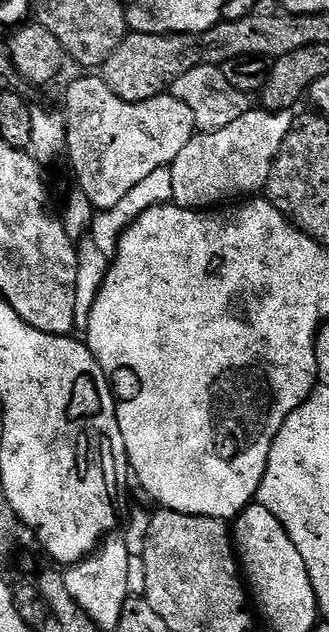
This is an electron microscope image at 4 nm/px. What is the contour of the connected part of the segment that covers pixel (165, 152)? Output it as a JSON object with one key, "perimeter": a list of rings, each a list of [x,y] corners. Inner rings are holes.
{"perimeter":[[[100,76],[80,78],[77,82],[70,83],[64,106],[67,121],[66,156],[72,160],[78,188],[85,192],[97,211],[114,208],[114,204],[119,204],[126,192],[130,192],[130,188],[142,184],[150,172],[171,167],[182,148],[197,133],[194,112],[190,112],[182,100],[173,98],[171,93],[162,93],[145,102],[127,102],[119,98]]]}

